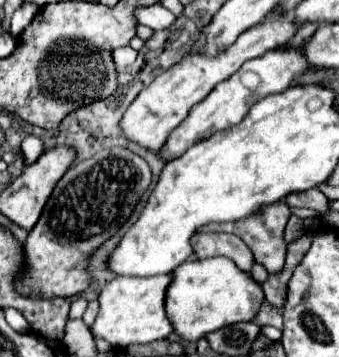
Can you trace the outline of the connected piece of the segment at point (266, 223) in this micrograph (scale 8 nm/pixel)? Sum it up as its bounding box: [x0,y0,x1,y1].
[200,201,290,275]

